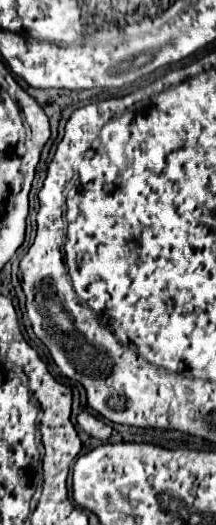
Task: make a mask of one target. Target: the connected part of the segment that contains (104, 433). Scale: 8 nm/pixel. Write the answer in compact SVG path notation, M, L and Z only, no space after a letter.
M80 412L78 424L80 424L80 428L82 428L84 432L88 432L90 436L94 436L94 438L98 438L98 440L102 440L102 442L106 442L106 440L112 436L112 426L106 424L104 420L92 416L90 412Z

